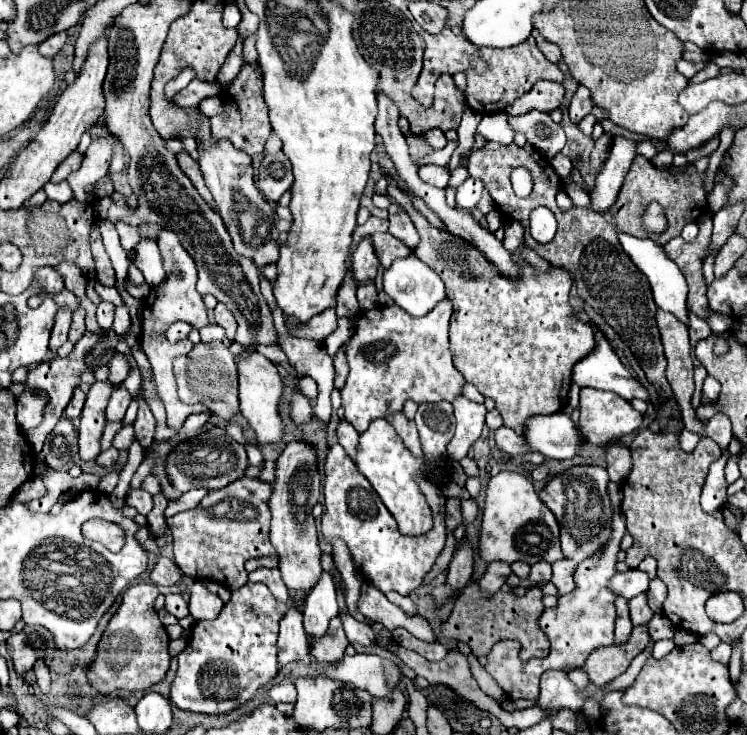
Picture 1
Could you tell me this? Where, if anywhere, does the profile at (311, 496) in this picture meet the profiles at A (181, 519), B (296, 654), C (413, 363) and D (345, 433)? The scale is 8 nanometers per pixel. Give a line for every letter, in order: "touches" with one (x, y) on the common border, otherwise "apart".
A: touches (271, 523)
B: touches (295, 604)
C: apart
D: apart

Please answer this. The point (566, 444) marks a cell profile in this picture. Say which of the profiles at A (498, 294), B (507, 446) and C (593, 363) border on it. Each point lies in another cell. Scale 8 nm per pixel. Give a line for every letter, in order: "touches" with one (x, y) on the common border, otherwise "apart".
A: touches (537, 414)
B: touches (525, 441)
C: apart

